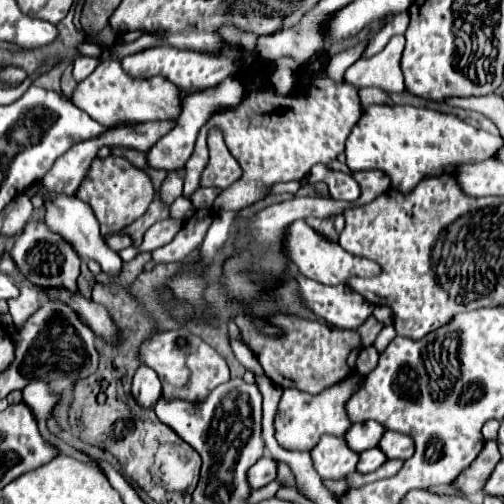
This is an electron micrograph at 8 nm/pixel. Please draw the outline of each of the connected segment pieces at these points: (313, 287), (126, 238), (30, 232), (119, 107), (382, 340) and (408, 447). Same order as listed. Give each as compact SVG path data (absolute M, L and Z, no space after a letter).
M302 274L296 276L306 306L338 328L356 330L372 314L374 306L348 286L326 286Z
M114 234L114 236L108 236L106 242L108 242L110 248L114 248L114 250L118 250L118 252L134 244L134 240L132 240L130 234Z
M30 220L24 232L16 238L16 244L10 254L12 258L16 258L16 266L20 266L20 272L30 282L40 282L40 286L68 286L70 290L76 290L82 260L72 248L72 244L60 238L60 234L54 234L44 222Z
M114 58L102 60L96 66L96 70L78 84L72 102L80 110L84 110L90 118L108 128L118 124L138 124L148 120L172 120L178 118L180 114L178 90L172 82L168 82L162 76L154 76L148 80L134 80L122 70L120 62Z
M386 326L380 334L378 334L378 338L376 338L376 342L374 342L374 346L376 346L376 350L378 352L384 352L384 348L390 344L390 340L396 336L396 330L394 330L394 326Z
M388 430L384 438L378 444L388 458L400 458L408 460L414 454L414 440L402 432L392 432Z

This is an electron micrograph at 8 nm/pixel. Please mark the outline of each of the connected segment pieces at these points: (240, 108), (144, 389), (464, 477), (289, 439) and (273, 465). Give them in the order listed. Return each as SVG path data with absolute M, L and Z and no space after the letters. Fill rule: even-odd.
M254 68L242 76L244 94L238 106L218 110L200 128L194 151L185 165L183 197L189 197L200 187L201 173L209 159L206 134L212 126L222 128L230 154L242 168L242 176L216 198L216 212L244 210L254 202L266 198L270 188L280 182L302 182L314 164L330 164L344 152L346 138L352 126L362 116L358 88L346 80L334 82L328 70L304 76L298 90L292 94L278 94L270 84L268 68Z
M142 364L134 376L132 394L136 396L136 400L142 406L152 406L156 402L156 398L160 398L160 394L162 394L162 384L160 384L158 374L152 368Z
M489 440L484 443L482 452L476 456L476 460L456 478L456 486L466 494L482 492L484 484L488 482L494 466L500 462L500 452L496 440Z
M354 374L350 378L346 378L344 382L312 396L312 394L304 394L304 392L296 392L296 390L284 390L276 416L274 416L274 430L276 430L276 440L282 448L286 450L312 450L316 446L316 442L320 440L322 434L336 434L336 436L344 436L350 428L350 418L346 414L346 402L350 400L350 396L360 390L360 386L364 384L364 376L362 374Z
M264 456L260 458L250 470L248 470L248 482L254 490L270 484L274 478L276 478L276 468L278 468L278 462L270 456Z

